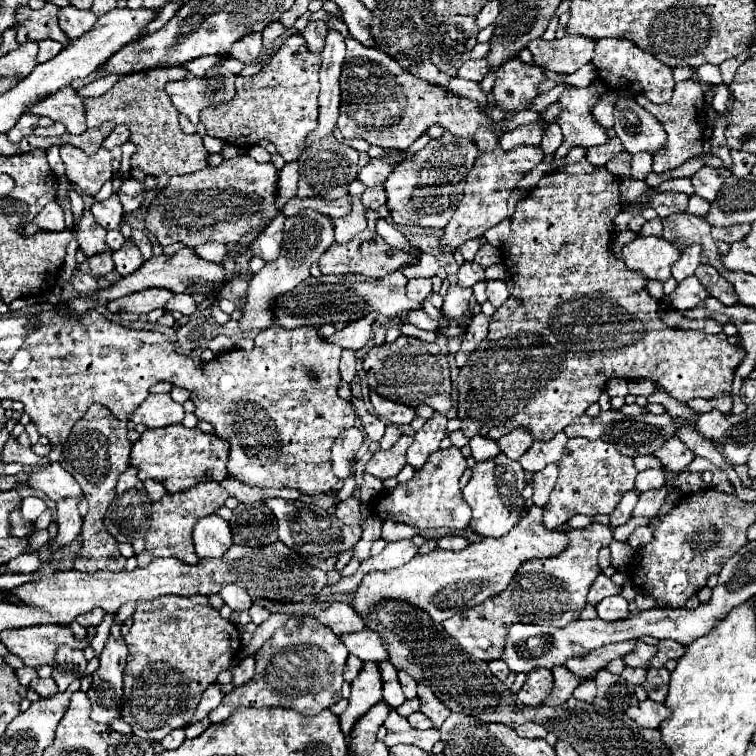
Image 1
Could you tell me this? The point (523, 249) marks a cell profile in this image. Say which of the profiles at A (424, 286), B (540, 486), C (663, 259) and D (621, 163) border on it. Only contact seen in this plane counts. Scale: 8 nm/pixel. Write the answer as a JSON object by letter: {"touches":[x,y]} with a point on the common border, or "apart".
{"A":"apart","B":"apart","C":{"touches":[634,271]},"D":{"touches":[612,173]}}

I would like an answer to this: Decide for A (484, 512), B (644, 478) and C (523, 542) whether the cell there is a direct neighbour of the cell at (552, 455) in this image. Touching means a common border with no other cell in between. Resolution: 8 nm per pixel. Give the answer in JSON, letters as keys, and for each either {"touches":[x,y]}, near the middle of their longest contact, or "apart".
{"A":{"touches":[521,466]},"B":"apart","C":"apart"}

